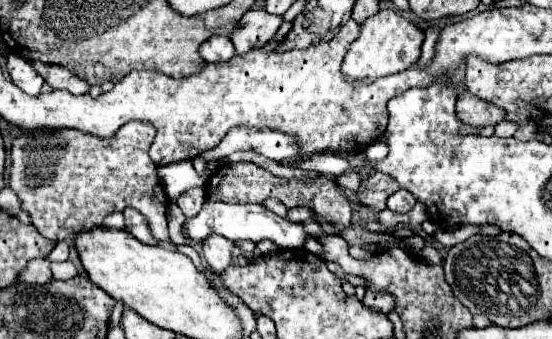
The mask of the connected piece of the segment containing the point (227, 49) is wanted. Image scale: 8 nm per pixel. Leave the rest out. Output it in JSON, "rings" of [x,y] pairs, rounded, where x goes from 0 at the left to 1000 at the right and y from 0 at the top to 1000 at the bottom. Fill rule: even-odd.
{"rings":[[[384,106],[362,136],[362,165],[380,189],[406,189],[424,165],[424,136],[413,106]]]}

